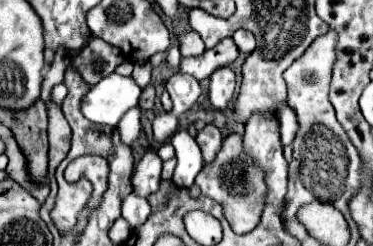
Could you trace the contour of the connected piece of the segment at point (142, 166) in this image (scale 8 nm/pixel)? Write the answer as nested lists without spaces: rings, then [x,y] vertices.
[[[146,151],[144,157],[140,159],[140,163],[136,165],[134,175],[132,175],[134,193],[138,193],[142,197],[152,195],[162,183],[160,171],[162,171],[162,159],[156,153]]]

